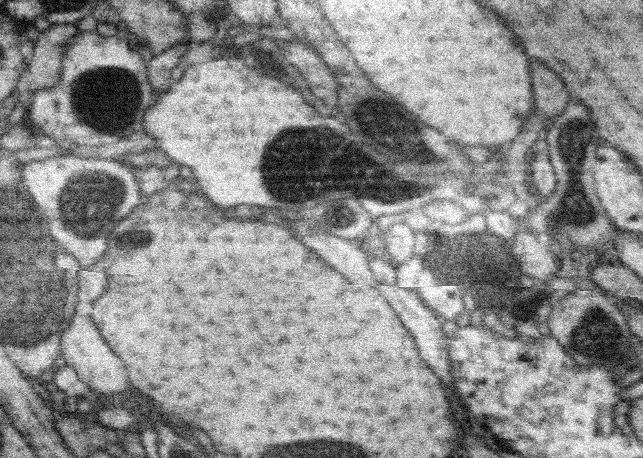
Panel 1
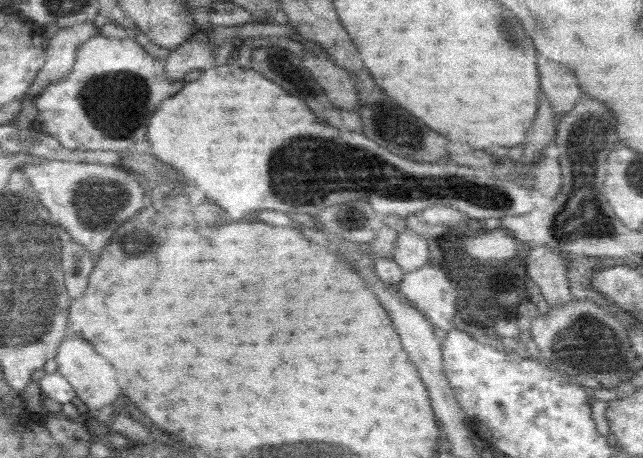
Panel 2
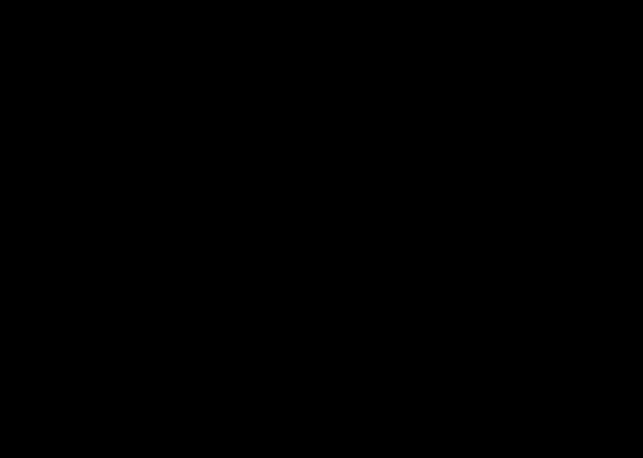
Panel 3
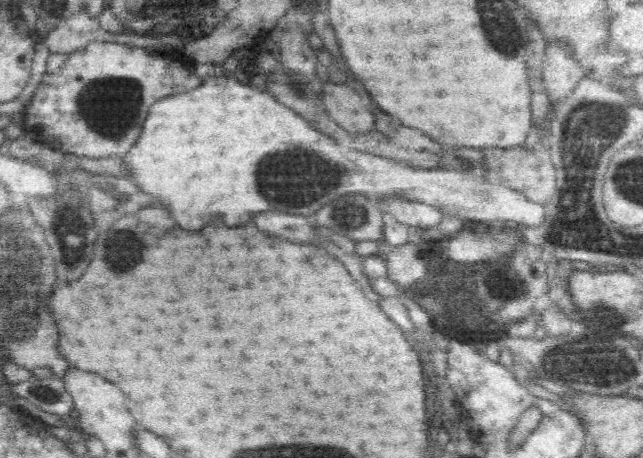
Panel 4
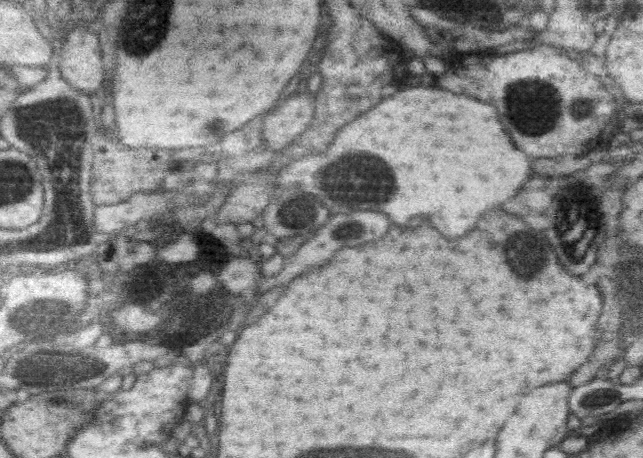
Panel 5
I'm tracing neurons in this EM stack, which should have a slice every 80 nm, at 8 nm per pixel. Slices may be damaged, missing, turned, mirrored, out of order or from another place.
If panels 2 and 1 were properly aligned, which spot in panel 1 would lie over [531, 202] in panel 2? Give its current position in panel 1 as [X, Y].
[520, 201]

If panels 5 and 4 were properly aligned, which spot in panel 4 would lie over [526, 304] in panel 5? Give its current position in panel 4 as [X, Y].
[116, 304]

